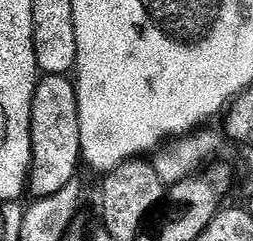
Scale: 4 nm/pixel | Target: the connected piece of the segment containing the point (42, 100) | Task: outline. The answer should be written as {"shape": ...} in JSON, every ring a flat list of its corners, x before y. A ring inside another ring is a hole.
{"shape":[[43,74,38,80,34,96,32,97,32,111,30,113,30,141,32,155,30,170,34,173,34,190,31,196,39,197,52,195,76,178,77,167,80,167,82,146,80,145,80,117,78,116,78,94,74,83,66,75]]}

